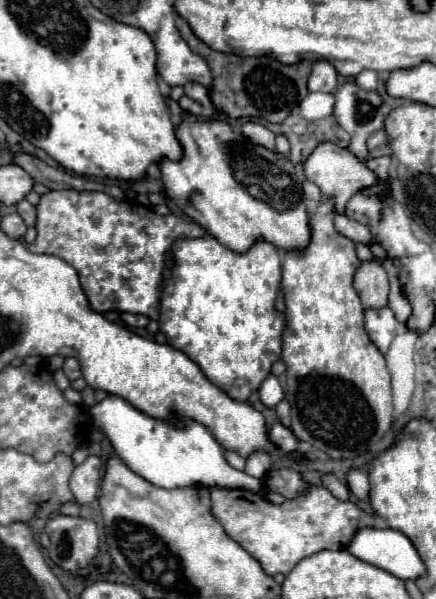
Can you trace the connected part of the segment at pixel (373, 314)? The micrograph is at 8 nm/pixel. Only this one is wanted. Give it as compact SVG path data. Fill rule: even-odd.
M389 307L381 309L367 309L365 311L365 329L369 339L379 347L381 353L387 353L391 341L399 333L407 333L407 325L399 323Z

